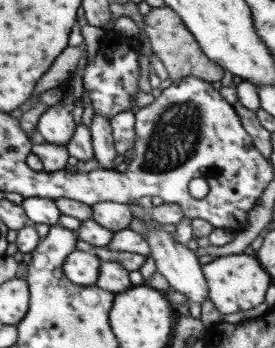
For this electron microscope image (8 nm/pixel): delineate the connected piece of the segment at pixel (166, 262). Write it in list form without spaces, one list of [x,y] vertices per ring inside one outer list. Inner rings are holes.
[[[156,228],[148,232],[146,241],[151,245],[149,257],[153,257],[156,270],[192,303],[202,304],[209,299],[209,287],[195,251],[178,243],[170,230]]]

